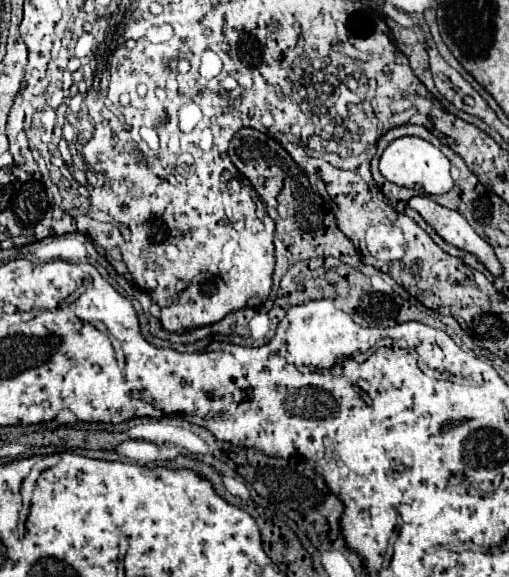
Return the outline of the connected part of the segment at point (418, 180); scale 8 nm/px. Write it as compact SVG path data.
M400 137L396 141L392 141L382 157L380 157L380 173L402 187L410 187L410 189L418 189L426 195L440 195L440 193L448 193L454 187L454 179L450 175L450 159L432 143L424 141L422 137Z

